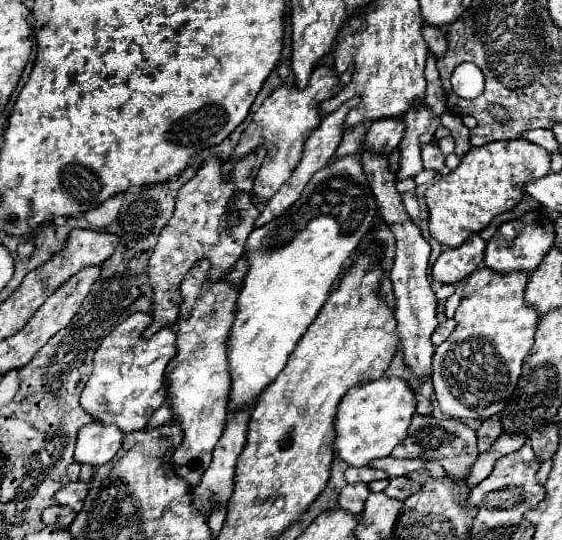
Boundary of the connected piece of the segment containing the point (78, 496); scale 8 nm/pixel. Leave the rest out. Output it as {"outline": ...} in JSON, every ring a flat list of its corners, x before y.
{"outline":[[74,481,74,483,68,483,66,487,58,489,54,499,60,503,60,505,68,505,72,507,76,513,82,509,82,503,86,499,86,491,88,491,88,483,84,481]]}

